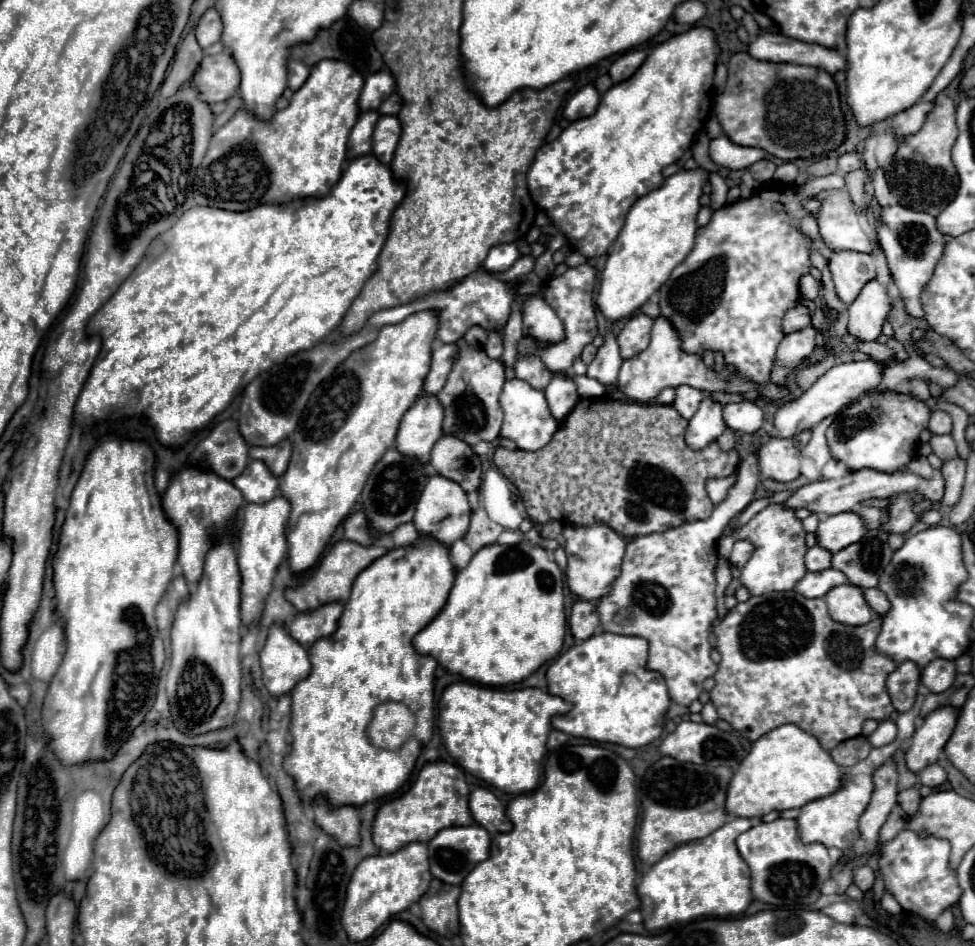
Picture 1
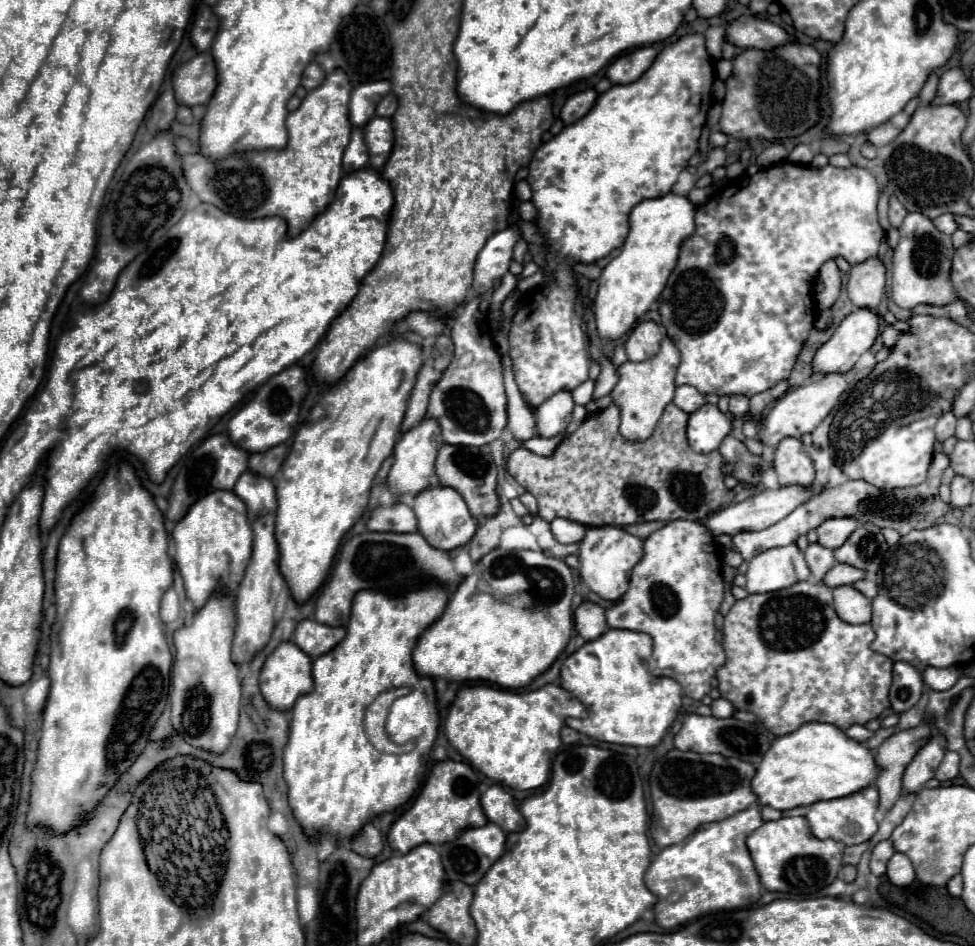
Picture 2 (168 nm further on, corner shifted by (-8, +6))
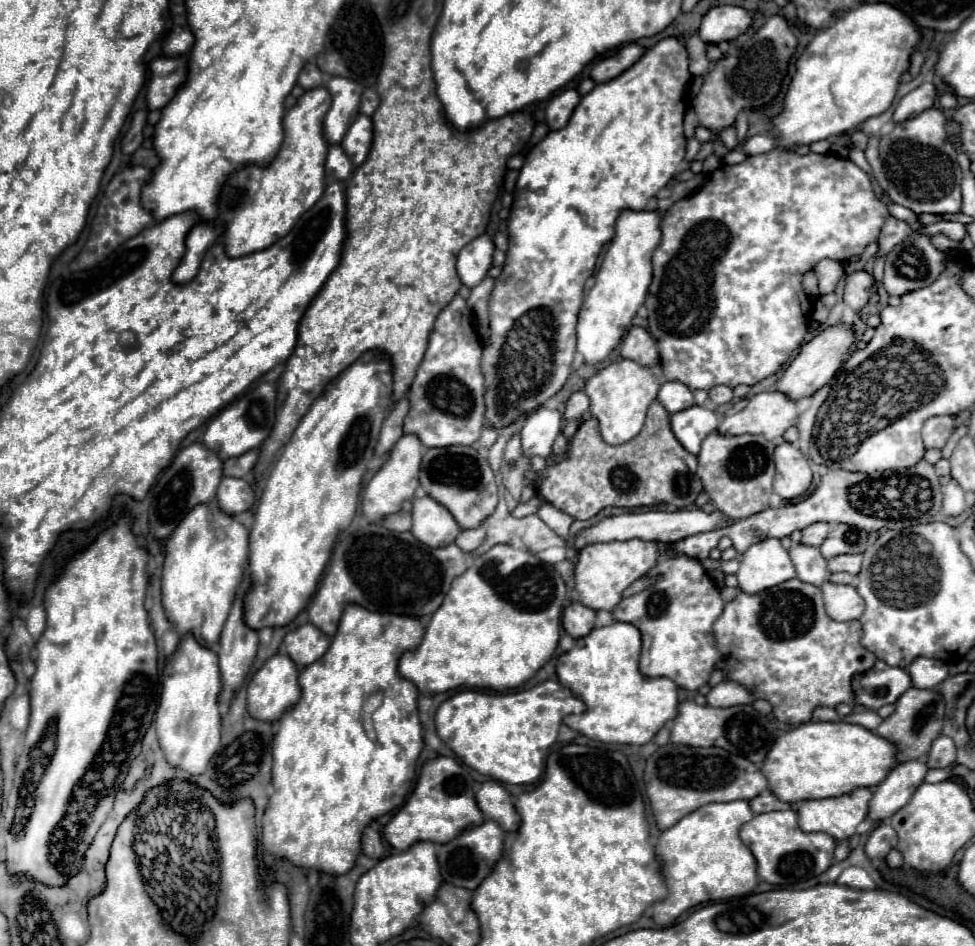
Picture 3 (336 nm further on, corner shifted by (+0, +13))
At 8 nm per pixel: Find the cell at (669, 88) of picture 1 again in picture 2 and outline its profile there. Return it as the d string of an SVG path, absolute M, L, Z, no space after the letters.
M686 35L658 53L652 67L630 85L612 85L606 93L598 95L594 107L582 121L568 125L560 135L542 145L532 161L528 185L532 187L532 203L538 211L536 225L546 237L546 287L538 293L524 297L510 327L510 351L516 385L532 409L538 409L548 397L566 389L574 391L588 379L588 357L582 331L582 319L576 311L578 281L572 267L576 263L592 265L620 247L628 233L628 215L634 205L644 199L656 199L670 193L680 171L688 165L690 157L698 151L698 139L706 113L712 105L710 87L714 83L714 65L704 47L702 35Z

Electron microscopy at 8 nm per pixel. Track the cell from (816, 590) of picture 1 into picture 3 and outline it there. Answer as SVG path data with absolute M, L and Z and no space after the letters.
M854 554L854 556L836 556L828 560L828 570L830 572L850 572L850 574L858 574L862 566L862 556Z

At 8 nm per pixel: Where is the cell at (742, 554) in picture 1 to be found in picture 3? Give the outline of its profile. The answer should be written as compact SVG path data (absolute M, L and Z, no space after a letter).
M926 460L918 462L914 468L906 470L908 476L902 476L898 472L892 474L862 474L862 472L848 472L842 468L832 468L826 476L822 476L816 490L800 500L778 508L766 508L750 518L742 518L726 528L694 534L690 538L678 540L672 544L670 554L688 554L692 558L702 560L702 556L708 556L722 536L728 536L734 544L734 548L742 554L746 552L754 542L760 542L764 538L784 538L790 536L794 530L804 530L806 526L814 522L844 522L850 526L864 528L868 532L890 528L890 530L904 530L908 526L930 522L932 516L942 508L942 492L938 484L938 476L934 474L934 466Z

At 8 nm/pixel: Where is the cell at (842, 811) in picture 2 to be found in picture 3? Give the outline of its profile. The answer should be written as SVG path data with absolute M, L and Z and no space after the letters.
M856 788L838 798L806 800L800 804L800 828L804 832L826 832L836 840L850 838L856 826L868 816L870 788Z

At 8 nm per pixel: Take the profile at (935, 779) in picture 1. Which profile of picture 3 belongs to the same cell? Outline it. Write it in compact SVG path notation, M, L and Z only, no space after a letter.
M938 736L932 742L932 748L928 752L926 762L928 762L930 768L948 768L948 766L952 766L956 762L956 746L954 746L952 738Z

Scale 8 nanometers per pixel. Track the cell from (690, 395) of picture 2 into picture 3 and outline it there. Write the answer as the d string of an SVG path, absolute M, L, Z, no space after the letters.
M682 382L662 384L662 388L658 392L658 400L670 414L694 406L694 396L688 386L682 386Z

